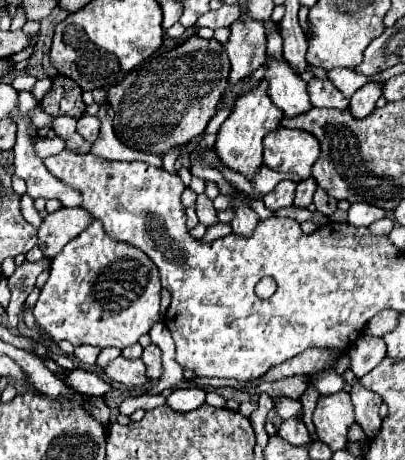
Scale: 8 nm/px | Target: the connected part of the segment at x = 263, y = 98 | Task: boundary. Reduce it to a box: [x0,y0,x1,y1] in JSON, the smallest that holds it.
[215,83,283,179]

